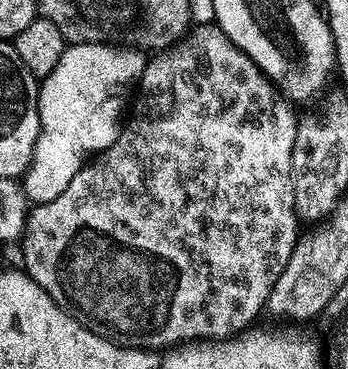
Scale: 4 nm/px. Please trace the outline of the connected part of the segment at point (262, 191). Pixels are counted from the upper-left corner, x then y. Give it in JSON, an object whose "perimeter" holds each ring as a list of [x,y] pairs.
{"perimeter":[[[194,24],[184,36],[169,43],[162,53],[146,60],[131,105],[133,118],[124,122],[113,146],[86,163],[75,179],[67,183],[67,191],[63,191],[63,195],[34,204],[28,210],[25,231],[19,241],[25,260],[24,272],[35,273],[39,267],[49,267],[49,259],[43,255],[61,253],[61,245],[69,245],[77,233],[105,233],[105,237],[109,237],[109,261],[117,257],[121,265],[137,265],[137,301],[141,301],[141,297],[149,297],[149,305],[145,305],[145,309],[141,309],[141,317],[137,317],[137,331],[114,331],[114,338],[130,347],[136,346],[139,339],[145,339],[144,344],[149,347],[172,347],[196,339],[220,339],[248,330],[256,322],[253,320],[260,315],[261,309],[263,313],[266,308],[271,291],[283,267],[287,267],[287,259],[291,259],[291,251],[299,236],[299,218],[293,194],[293,148],[299,117],[296,112],[293,114],[292,108],[294,106],[275,84],[274,78],[256,65],[217,24]]]}

